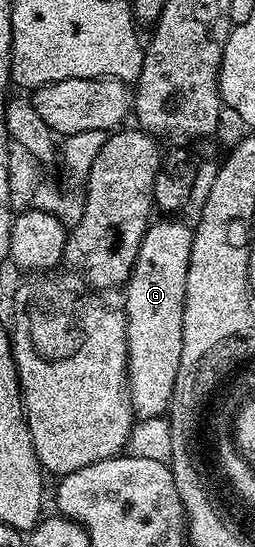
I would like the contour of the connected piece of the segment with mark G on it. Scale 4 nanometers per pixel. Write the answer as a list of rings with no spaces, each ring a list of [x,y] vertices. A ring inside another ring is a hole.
[[[159,219],[153,220],[149,224],[146,235],[142,239],[142,247],[138,251],[138,259],[134,263],[132,273],[126,282],[128,294],[124,297],[123,312],[126,314],[128,323],[128,379],[126,382],[126,392],[132,407],[132,412],[137,418],[142,417],[162,417],[168,412],[168,407],[172,403],[172,392],[174,391],[174,375],[178,375],[178,359],[182,359],[182,315],[184,314],[184,300],[186,299],[186,275],[188,274],[188,264],[190,263],[190,251],[192,250],[193,226],[180,219]]]

